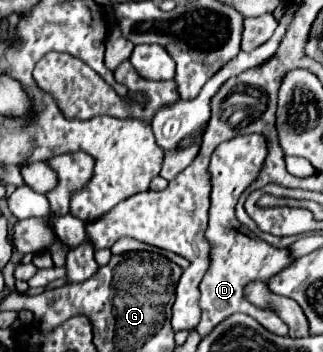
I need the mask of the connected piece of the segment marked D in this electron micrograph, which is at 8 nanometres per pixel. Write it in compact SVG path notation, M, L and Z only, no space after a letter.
M247 134L247 136L235 136L229 142L223 142L215 148L211 158L211 210L209 210L209 228L207 228L207 240L213 244L211 250L211 266L201 282L201 322L197 324L197 332L201 336L207 336L221 320L229 318L235 312L249 314L255 318L263 328L269 328L269 332L285 336L287 324L277 316L277 312L269 308L259 308L247 302L245 298L245 286L253 280L269 282L277 272L287 268L295 258L289 256L289 250L275 248L267 244L265 240L257 238L253 232L249 232L235 216L235 204L243 190L259 178L259 172L263 168L263 162L267 158L267 142L261 134Z

